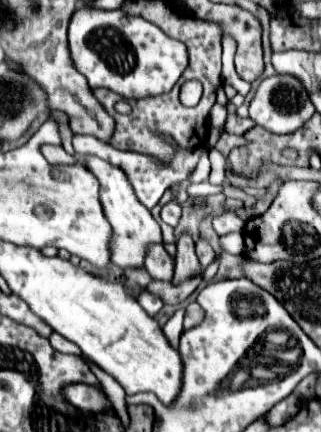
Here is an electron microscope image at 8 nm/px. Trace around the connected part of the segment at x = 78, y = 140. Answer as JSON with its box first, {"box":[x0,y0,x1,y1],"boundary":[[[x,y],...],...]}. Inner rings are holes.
{"box":[72,136,202,210],"boundary":[[[74,136],[72,138],[72,144],[74,144],[74,150],[80,152],[80,154],[92,154],[92,156],[98,156],[110,164],[116,164],[120,166],[120,170],[124,170],[130,186],[134,188],[134,194],[136,198],[150,210],[158,204],[158,200],[162,198],[162,194],[176,182],[184,182],[190,178],[192,170],[196,168],[198,164],[198,158],[202,154],[202,146],[200,148],[192,148],[192,150],[182,150],[182,148],[176,148],[176,156],[170,164],[158,164],[158,162],[152,162],[152,158],[144,158],[144,154],[136,154],[136,152],[120,152],[120,150],[114,150],[110,144],[106,142],[100,142],[98,138],[92,138],[92,136]]]}

